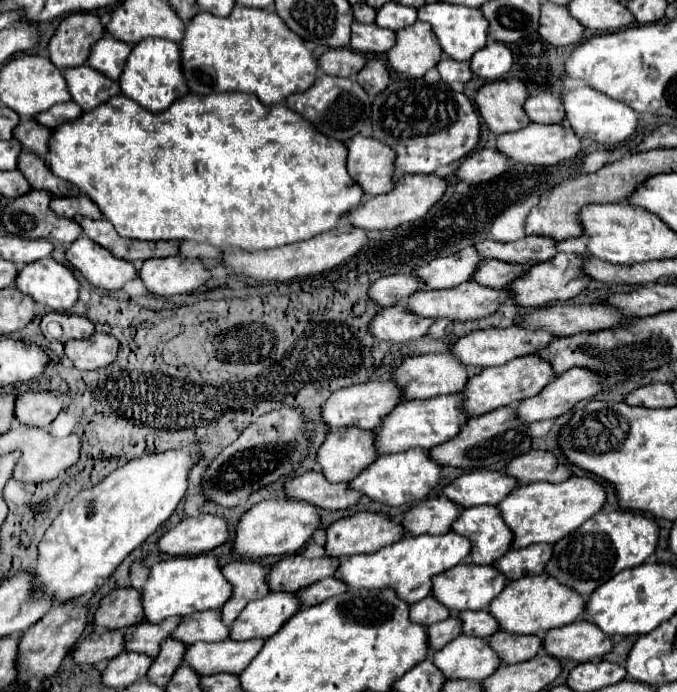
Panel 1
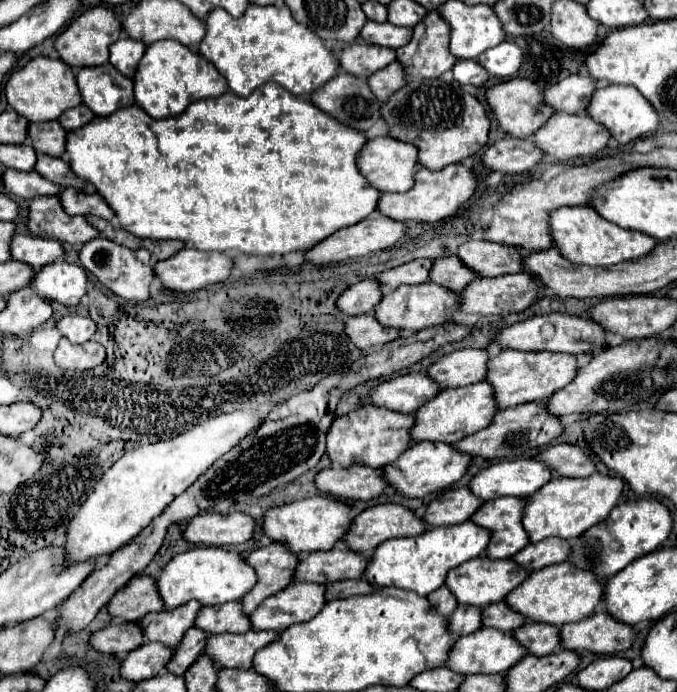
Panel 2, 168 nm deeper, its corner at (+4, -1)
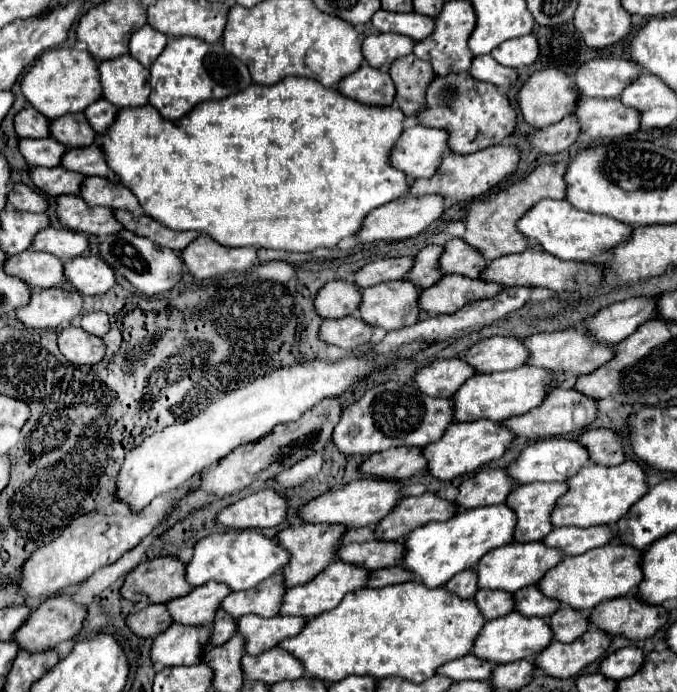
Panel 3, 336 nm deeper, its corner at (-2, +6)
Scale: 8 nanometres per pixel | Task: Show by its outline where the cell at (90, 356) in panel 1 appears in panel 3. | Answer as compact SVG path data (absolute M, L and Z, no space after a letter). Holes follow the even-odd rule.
M67 327L59 335L59 351L75 365L95 365L105 355L105 343L81 327Z

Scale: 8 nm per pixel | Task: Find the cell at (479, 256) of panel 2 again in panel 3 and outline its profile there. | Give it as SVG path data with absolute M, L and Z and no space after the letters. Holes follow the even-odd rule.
M451 239L443 247L437 269L441 275L457 273L457 275L463 275L469 279L477 279L485 265L487 265L487 261L479 255L479 251L475 251L473 247L467 247L467 243L463 243L461 239Z

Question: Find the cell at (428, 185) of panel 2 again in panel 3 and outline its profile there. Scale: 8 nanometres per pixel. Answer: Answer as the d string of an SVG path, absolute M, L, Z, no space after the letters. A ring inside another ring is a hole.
M493 145L493 147L481 149L481 151L469 153L469 155L449 153L447 157L443 157L443 163L441 163L439 171L429 179L413 181L411 187L409 187L409 193L413 193L413 195L439 193L439 195L443 195L447 199L451 197L451 199L455 199L459 203L469 203L471 199L477 199L479 195L493 189L507 175L515 173L519 161L521 161L521 151L517 147L507 147L507 145Z

